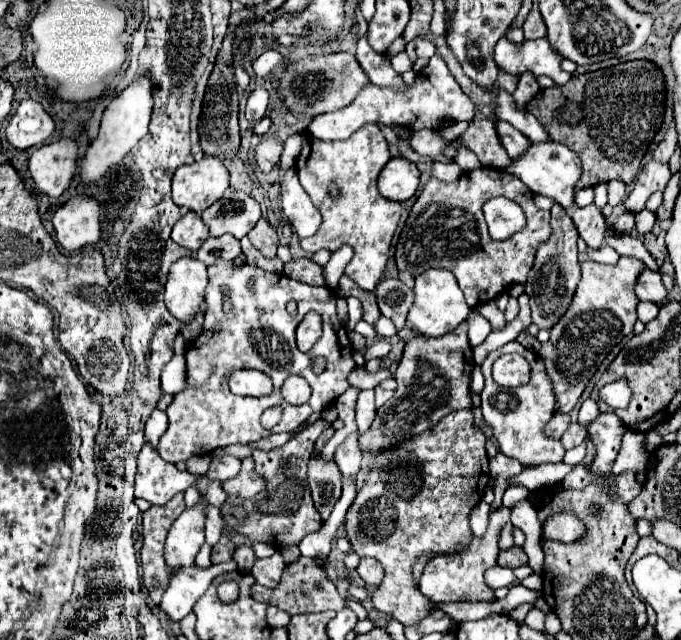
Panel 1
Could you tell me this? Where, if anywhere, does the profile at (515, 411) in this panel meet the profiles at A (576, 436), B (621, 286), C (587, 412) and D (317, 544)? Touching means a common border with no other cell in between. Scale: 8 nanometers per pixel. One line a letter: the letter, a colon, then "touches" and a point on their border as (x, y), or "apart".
A: touches (563, 444)
B: touches (550, 378)
C: apart
D: apart

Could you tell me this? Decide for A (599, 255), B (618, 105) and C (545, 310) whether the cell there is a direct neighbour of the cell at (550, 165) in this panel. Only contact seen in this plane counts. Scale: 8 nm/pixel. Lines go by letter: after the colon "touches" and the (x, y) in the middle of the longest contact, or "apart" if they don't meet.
A: apart
B: touches (576, 154)
C: touches (562, 207)

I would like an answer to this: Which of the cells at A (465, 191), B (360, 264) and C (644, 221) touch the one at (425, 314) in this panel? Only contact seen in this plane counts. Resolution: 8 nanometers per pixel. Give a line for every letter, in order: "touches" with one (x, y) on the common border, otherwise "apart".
A: touches (455, 279)
B: apart
C: apart

